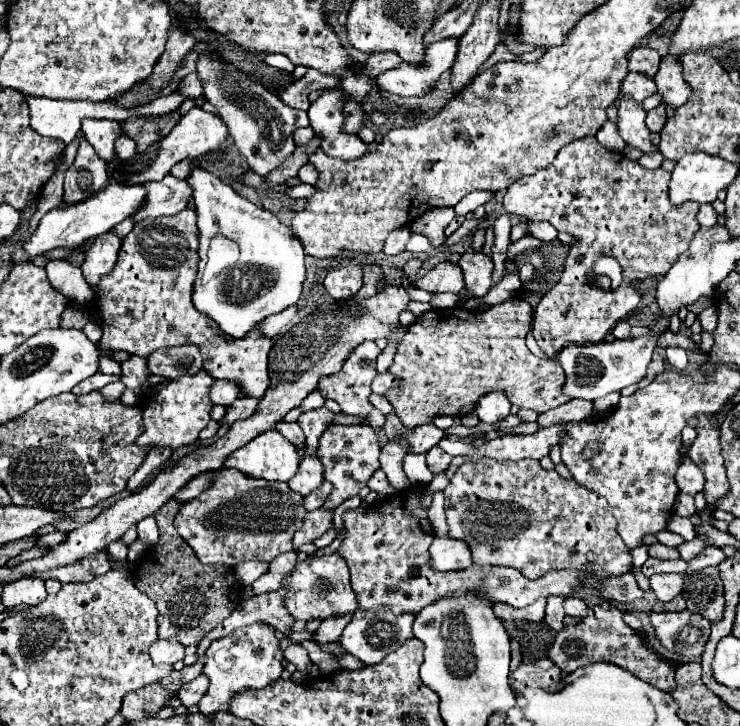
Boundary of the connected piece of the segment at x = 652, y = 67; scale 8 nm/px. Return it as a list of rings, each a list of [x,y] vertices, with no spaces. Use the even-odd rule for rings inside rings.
[[[638,46],[638,48],[634,48],[630,52],[628,60],[630,60],[630,64],[628,64],[630,72],[640,72],[640,74],[652,78],[656,74],[662,58],[660,58],[660,54],[656,50],[646,48],[646,46]]]

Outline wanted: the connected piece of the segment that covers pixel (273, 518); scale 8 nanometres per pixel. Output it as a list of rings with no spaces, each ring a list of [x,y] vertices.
[[[220,468],[208,490],[182,504],[174,526],[198,560],[234,568],[246,560],[272,562],[278,554],[292,550],[292,536],[304,524],[304,516],[304,496],[292,492],[286,482],[252,480],[234,468]]]

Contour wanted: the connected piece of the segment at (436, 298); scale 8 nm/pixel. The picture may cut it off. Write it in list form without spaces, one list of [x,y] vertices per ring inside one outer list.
[[[432,294],[432,298],[430,298],[430,306],[434,310],[456,308],[456,304],[458,304],[458,294]]]

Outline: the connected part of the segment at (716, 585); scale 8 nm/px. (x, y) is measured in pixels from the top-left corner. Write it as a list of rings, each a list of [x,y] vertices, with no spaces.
[[[716,566],[704,568],[700,572],[684,574],[682,596],[690,612],[706,616],[710,622],[722,618],[724,612],[724,590],[720,572]]]

